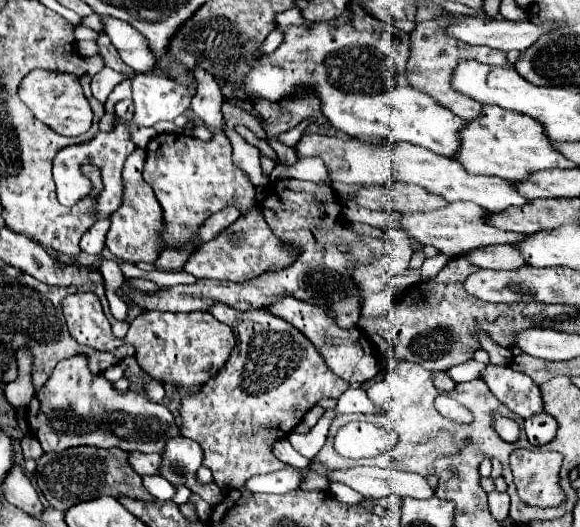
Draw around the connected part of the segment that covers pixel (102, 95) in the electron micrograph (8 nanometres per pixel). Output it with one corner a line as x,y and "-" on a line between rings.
104,67
91,80
92,95
100,102
105,103
114,87
125,79
125,75

